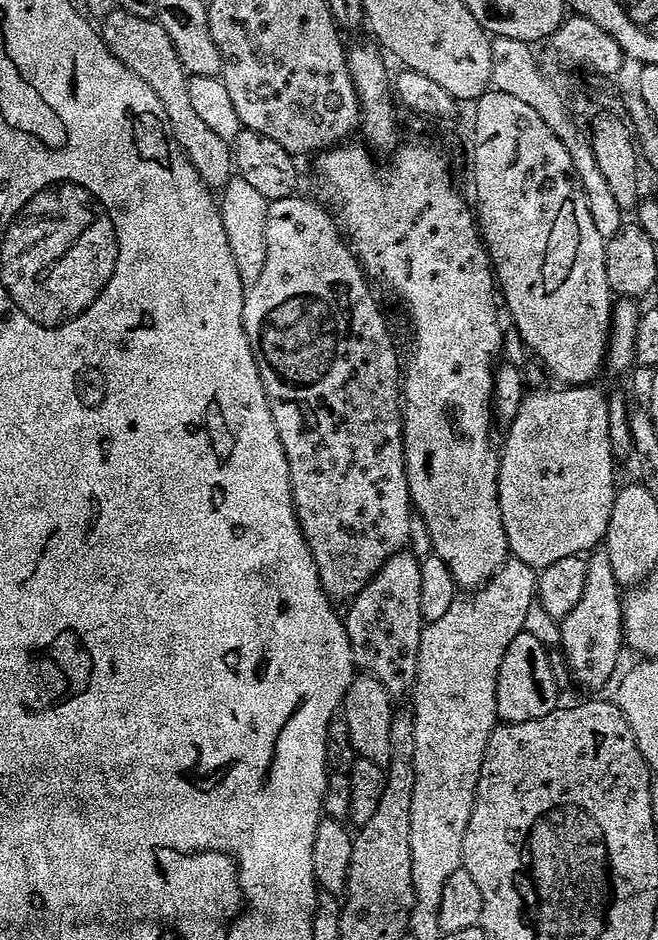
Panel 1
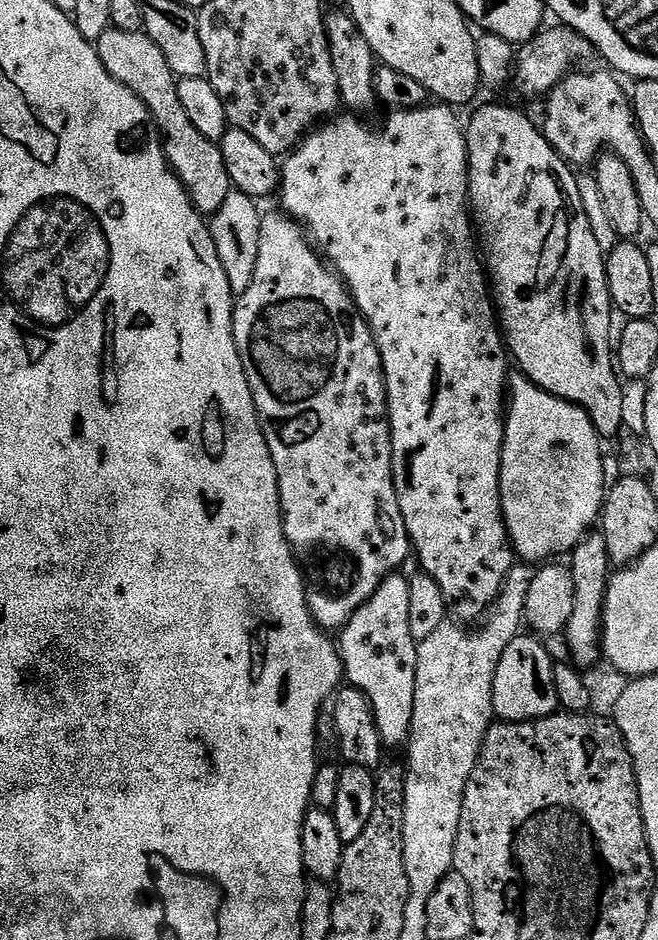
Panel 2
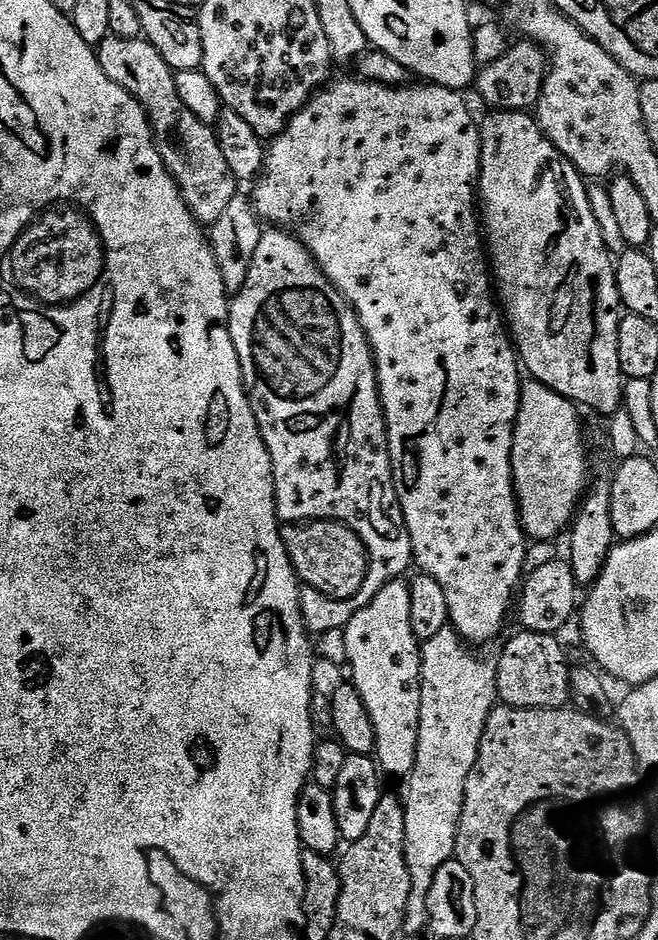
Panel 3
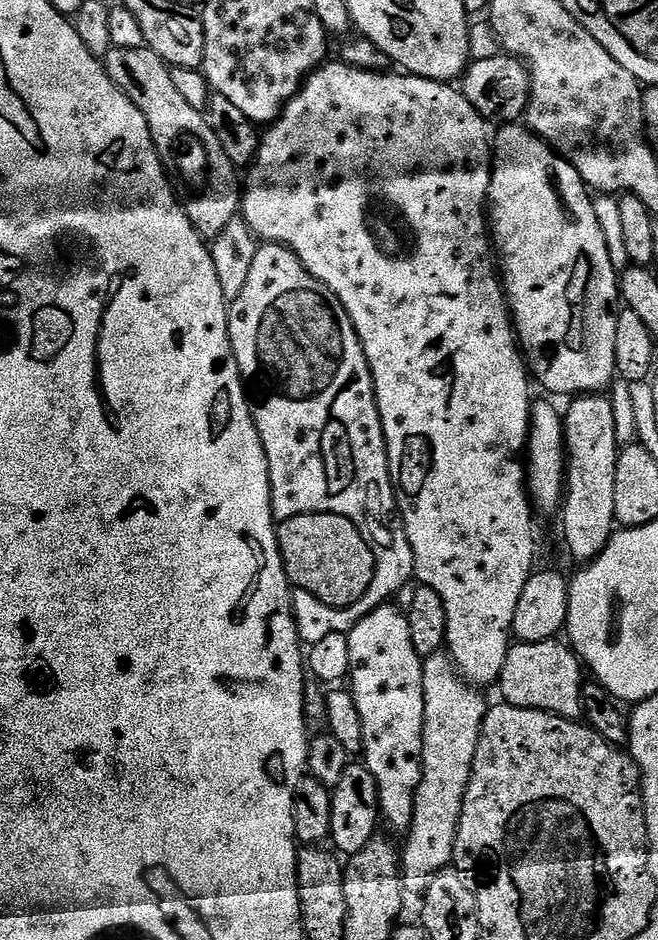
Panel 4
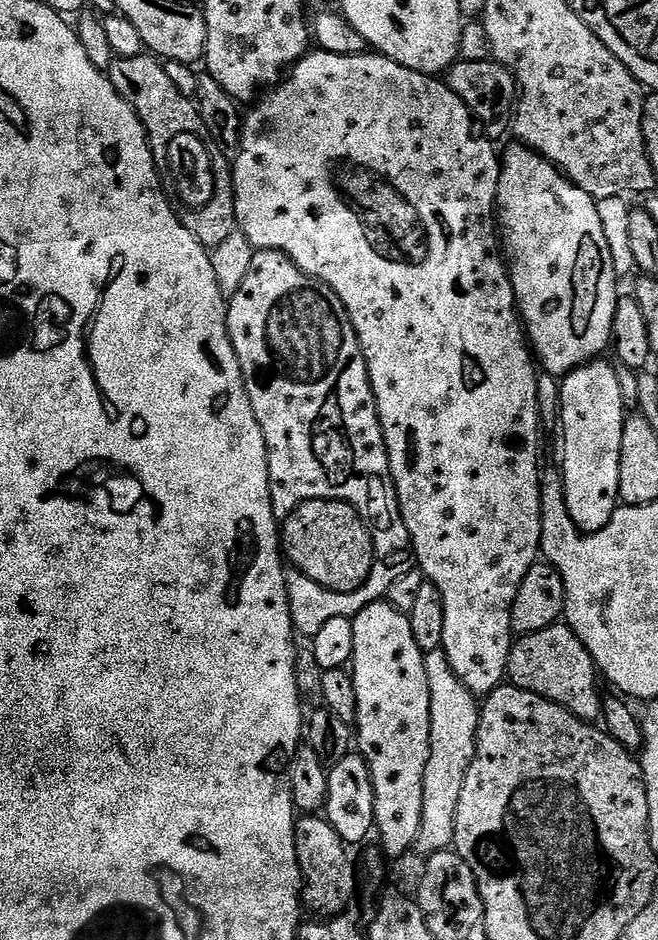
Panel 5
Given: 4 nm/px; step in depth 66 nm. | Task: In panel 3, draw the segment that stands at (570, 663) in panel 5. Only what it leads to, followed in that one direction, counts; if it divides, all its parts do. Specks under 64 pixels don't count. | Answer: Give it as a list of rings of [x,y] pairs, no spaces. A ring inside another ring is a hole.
[[[547,632],[520,633],[504,648],[496,665],[496,695],[501,705],[510,708],[563,708],[569,703],[570,663],[555,635]]]

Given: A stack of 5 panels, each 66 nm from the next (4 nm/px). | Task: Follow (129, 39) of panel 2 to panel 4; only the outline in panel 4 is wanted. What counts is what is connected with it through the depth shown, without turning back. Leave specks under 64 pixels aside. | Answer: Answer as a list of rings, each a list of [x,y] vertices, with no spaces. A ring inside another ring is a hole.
[[[113,47],[106,57],[106,71],[109,78],[126,94],[126,98],[130,98],[130,102],[142,110],[142,118],[146,118],[146,126],[150,126],[150,138],[157,146],[175,146],[184,135],[193,135],[202,142],[208,159],[204,193],[197,200],[187,201],[186,211],[201,237],[215,238],[222,234],[222,230],[226,230],[226,226],[230,226],[230,222],[237,219],[241,211],[242,176],[236,173],[239,172],[238,165],[230,162],[230,154],[222,150],[222,142],[207,115],[182,98],[181,92],[174,86],[172,68],[150,47],[138,50]]]

